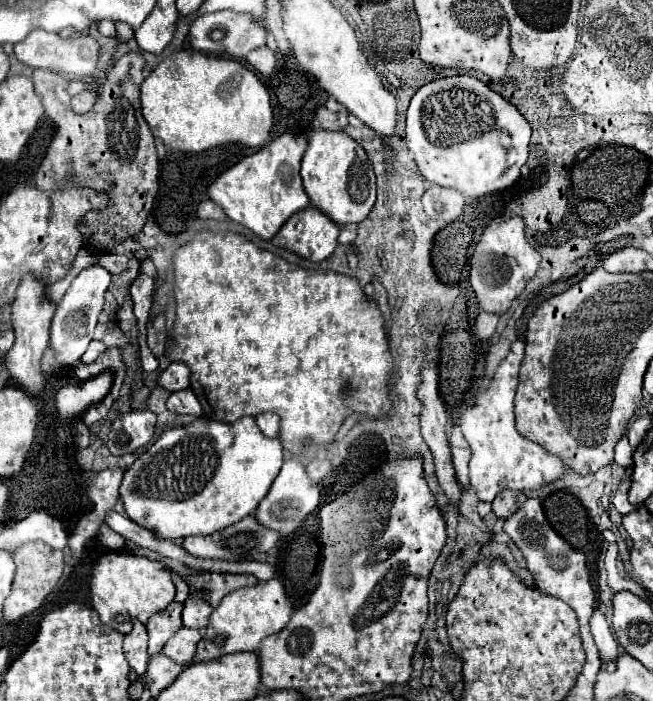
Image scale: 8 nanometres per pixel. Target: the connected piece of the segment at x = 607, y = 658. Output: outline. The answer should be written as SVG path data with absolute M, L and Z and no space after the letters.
M600 609L594 611L592 615L592 635L594 635L594 641L596 641L596 647L600 651L600 659L602 659L602 665L606 663L614 663L616 657L618 657L618 641L610 629L610 625L606 623L604 615Z

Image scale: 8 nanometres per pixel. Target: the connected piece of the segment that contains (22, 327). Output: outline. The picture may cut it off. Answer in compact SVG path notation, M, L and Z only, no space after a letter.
M32 273L22 277L18 293L12 301L12 329L16 333L16 343L2 359L12 379L18 381L20 387L34 397L44 389L44 377L40 373L40 357L50 341L50 321L54 317L54 311L56 305L46 297L46 283L34 277Z

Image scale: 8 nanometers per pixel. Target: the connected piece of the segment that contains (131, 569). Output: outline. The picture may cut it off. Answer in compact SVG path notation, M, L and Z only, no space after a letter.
M106 553L104 557L100 557L92 571L92 609L98 611L98 617L104 625L124 635L130 633L134 619L146 623L154 613L166 609L174 601L174 593L176 589L170 569L160 561L152 561L146 557L128 553Z

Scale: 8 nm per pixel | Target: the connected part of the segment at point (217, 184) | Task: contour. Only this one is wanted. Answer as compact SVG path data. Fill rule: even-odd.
M290 133L264 145L260 151L248 155L228 171L224 171L210 187L208 197L224 209L224 213L254 231L260 239L272 239L286 219L310 205L310 199L302 187L300 161L308 147L306 137L294 137Z

